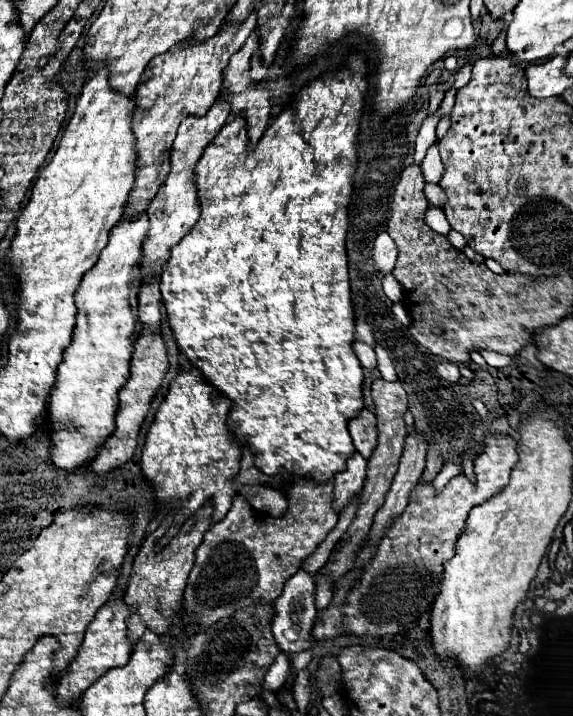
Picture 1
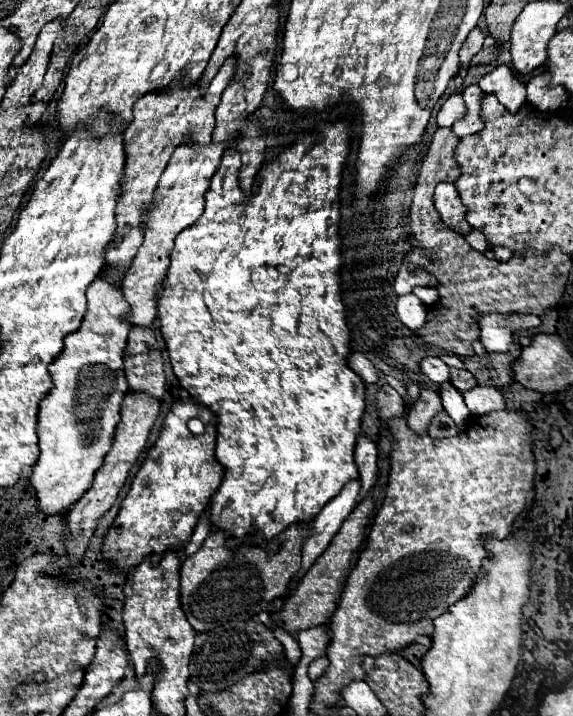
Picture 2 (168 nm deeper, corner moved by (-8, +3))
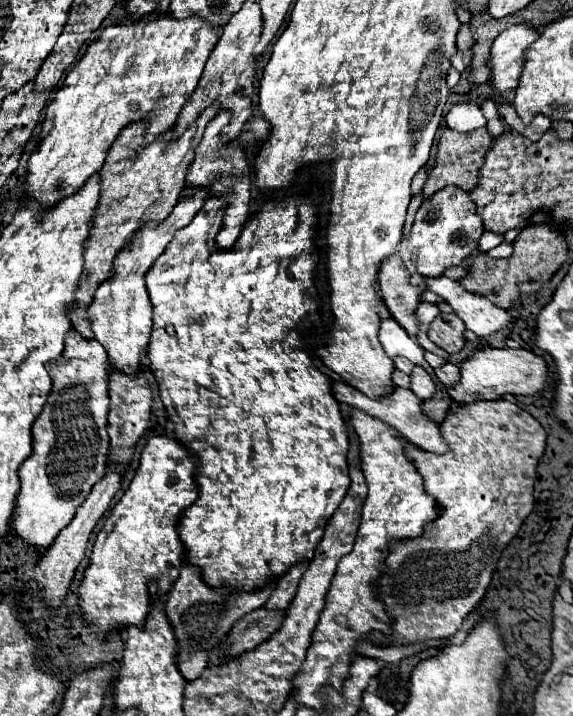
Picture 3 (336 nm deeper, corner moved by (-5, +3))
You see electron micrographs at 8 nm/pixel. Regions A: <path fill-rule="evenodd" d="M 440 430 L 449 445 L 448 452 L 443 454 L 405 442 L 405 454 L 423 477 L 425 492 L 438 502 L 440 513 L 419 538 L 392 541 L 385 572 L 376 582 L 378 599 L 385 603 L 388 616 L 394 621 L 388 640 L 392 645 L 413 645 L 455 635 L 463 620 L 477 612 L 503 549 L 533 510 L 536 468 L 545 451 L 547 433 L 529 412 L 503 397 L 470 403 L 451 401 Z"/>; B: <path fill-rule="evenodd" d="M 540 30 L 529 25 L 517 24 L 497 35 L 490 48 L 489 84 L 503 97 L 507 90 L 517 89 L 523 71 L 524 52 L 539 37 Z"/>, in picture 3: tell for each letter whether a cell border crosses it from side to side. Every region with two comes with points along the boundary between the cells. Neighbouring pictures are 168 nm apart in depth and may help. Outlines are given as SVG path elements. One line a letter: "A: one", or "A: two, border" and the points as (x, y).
A: one
B: one

